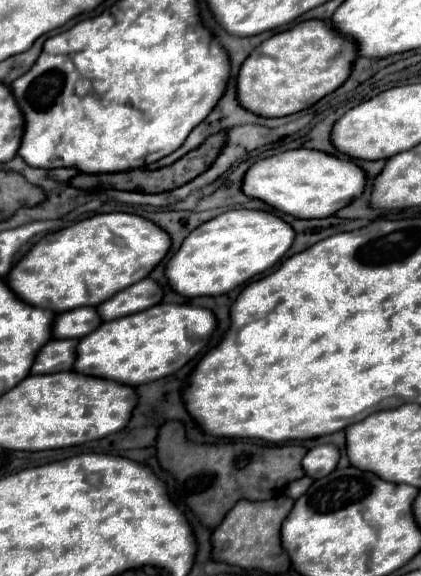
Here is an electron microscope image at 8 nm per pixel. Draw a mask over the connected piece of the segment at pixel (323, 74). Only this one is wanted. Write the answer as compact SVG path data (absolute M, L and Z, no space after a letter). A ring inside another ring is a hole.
M305 20L291 30L277 32L243 62L237 78L239 102L261 116L289 116L313 106L323 96L337 90L355 64L355 42L335 34L325 20Z

